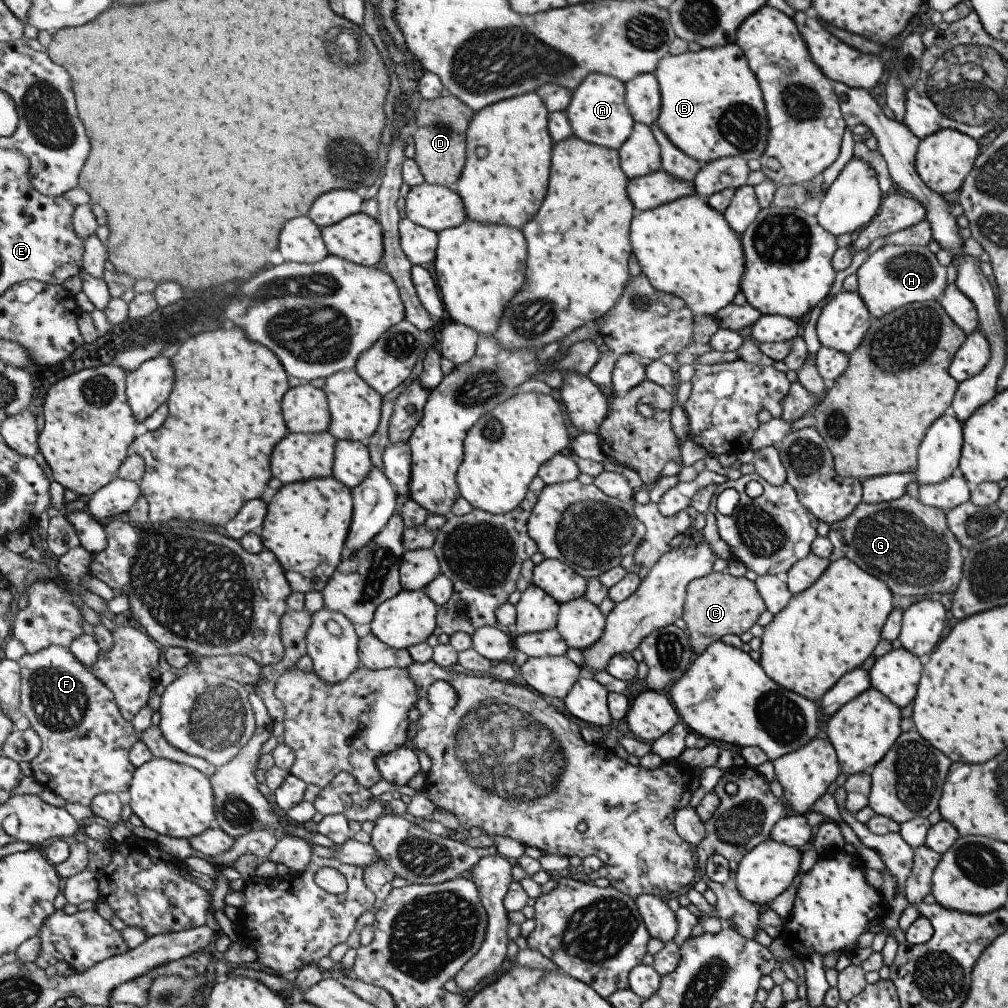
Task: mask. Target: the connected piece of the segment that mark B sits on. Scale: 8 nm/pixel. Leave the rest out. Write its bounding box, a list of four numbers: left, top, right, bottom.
[655,43,768,164]

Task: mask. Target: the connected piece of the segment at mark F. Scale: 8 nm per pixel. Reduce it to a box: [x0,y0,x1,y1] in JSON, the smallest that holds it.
[18,645,140,807]

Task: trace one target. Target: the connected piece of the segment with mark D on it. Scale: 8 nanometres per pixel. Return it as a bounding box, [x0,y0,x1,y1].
[413,94,476,189]

